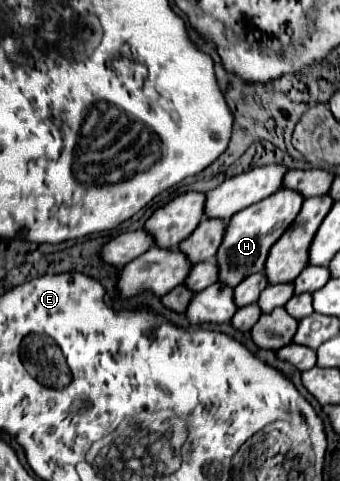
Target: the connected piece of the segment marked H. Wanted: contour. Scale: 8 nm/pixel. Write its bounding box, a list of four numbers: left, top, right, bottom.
[217,189,303,287]

